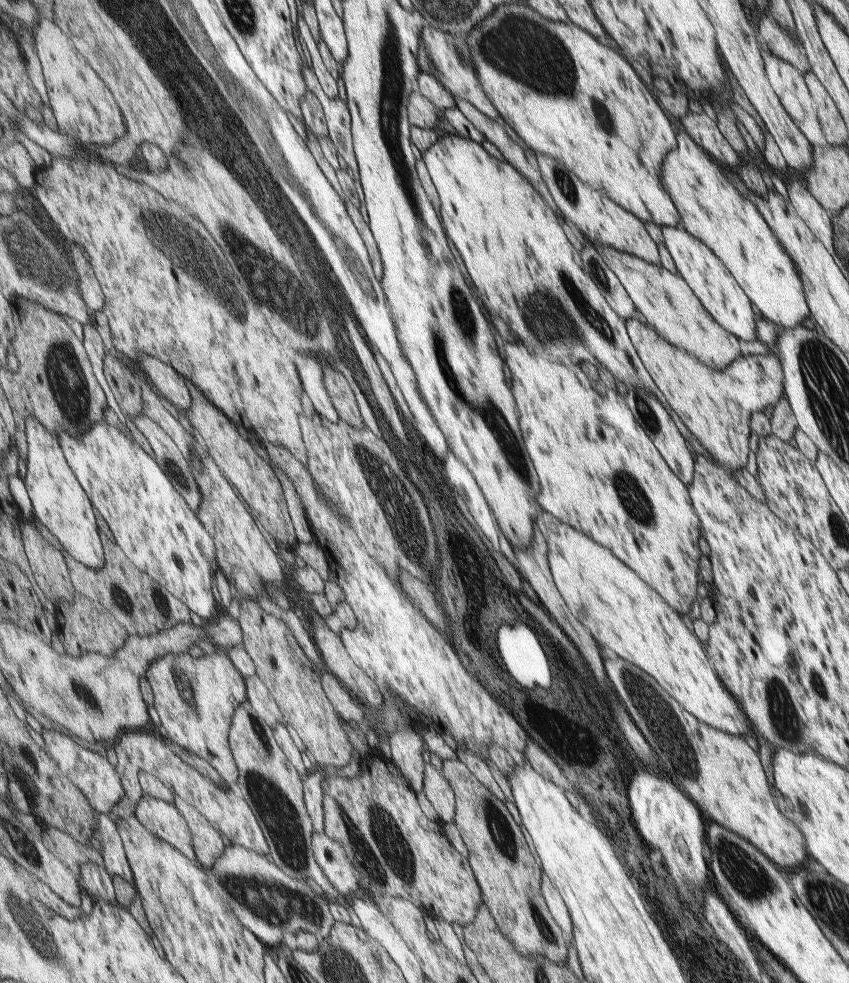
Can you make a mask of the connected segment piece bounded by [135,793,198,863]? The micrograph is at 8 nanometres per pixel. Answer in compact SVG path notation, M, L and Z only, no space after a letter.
M145 793L138 799L136 817L158 839L179 849L187 858L198 863L194 845L194 832L186 816L175 806Z

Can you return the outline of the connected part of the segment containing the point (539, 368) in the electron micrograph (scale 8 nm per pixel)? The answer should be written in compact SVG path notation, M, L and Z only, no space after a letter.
M505 344L505 364L511 364L511 394L513 395L516 407L519 412L519 428L527 454L533 463L537 478L539 479L539 492L536 501L542 508L543 513L556 518L559 522L586 534L591 540L598 542L603 548L610 549L612 553L627 568L633 569L638 576L655 589L655 592L662 596L662 599L680 615L687 615L691 602L695 600L695 586L697 586L697 558L699 558L699 548L697 548L697 538L699 538L699 520L691 508L691 500L687 496L687 487L669 470L657 449L645 431L635 422L633 415L624 401L624 395L611 390L607 390L601 384L591 386L587 376L578 365L567 365L559 360L547 360L543 356L535 356L535 352L529 352L523 344Z

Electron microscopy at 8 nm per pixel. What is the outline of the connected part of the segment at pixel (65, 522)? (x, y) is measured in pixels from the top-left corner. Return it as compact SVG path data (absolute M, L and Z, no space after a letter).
M31 416L25 419L25 432L29 450L22 475L34 506L35 518L51 530L73 558L89 568L102 569L107 554L97 526L97 516L93 512L94 504L73 472L59 438L39 419Z

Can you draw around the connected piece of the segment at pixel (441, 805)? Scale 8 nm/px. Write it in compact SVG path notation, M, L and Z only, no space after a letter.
M428 764L424 776L424 791L427 800L436 812L436 820L442 823L453 822L454 794L449 783L444 779L442 771L437 771Z

